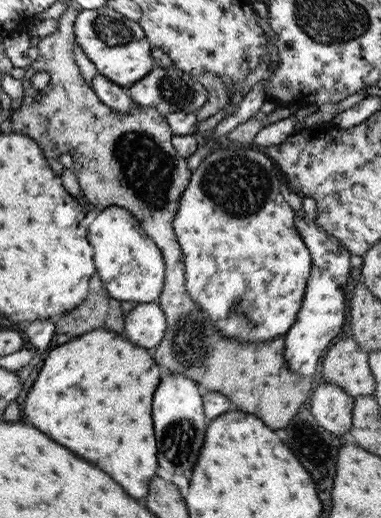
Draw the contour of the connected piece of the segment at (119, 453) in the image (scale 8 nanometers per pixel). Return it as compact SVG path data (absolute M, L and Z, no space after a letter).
M102 328L70 338L65 344L53 345L35 369L33 383L29 386L21 410L21 421L32 424L42 434L62 444L76 456L98 466L114 482L122 486L132 498L142 498L148 490L150 478L156 474L156 442L152 436L150 396L158 386L158 366L144 348L138 348L124 337Z

